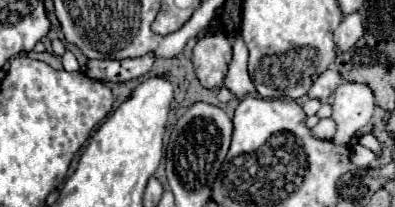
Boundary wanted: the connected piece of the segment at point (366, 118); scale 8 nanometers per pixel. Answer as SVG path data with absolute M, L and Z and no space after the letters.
M350 82L340 84L334 90L332 100L332 120L336 122L336 134L332 142L350 146L350 140L358 134L358 130L370 122L374 108L376 98L368 86Z

